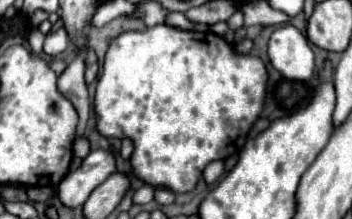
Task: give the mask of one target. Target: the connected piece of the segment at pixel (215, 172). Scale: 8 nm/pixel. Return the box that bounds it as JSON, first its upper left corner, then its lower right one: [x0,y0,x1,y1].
[203,160,224,184]

